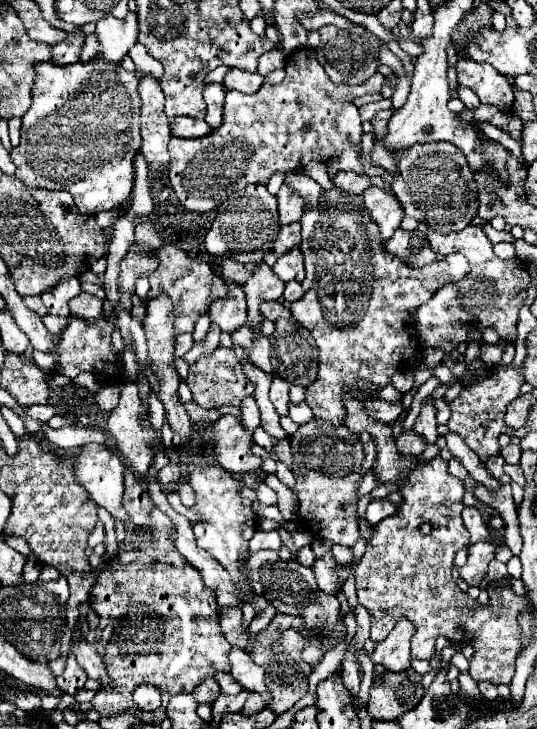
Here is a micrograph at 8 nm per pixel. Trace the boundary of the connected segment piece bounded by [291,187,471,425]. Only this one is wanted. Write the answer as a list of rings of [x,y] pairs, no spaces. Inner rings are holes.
[[[337,187],[323,191],[315,207],[307,207],[301,217],[301,253],[305,255],[305,279],[303,297],[291,303],[293,317],[313,333],[319,349],[319,371],[317,379],[305,387],[305,403],[313,409],[317,419],[341,425],[345,419],[343,397],[347,391],[359,391],[367,399],[375,399],[377,393],[391,383],[397,369],[405,369],[413,359],[421,355],[421,343],[415,331],[417,309],[427,303],[437,289],[447,283],[461,281],[469,275],[469,263],[461,253],[445,255],[439,261],[427,263],[425,267],[409,267],[399,257],[385,251],[385,241],[379,235],[379,227],[371,221],[365,207],[363,195],[353,195]]]

